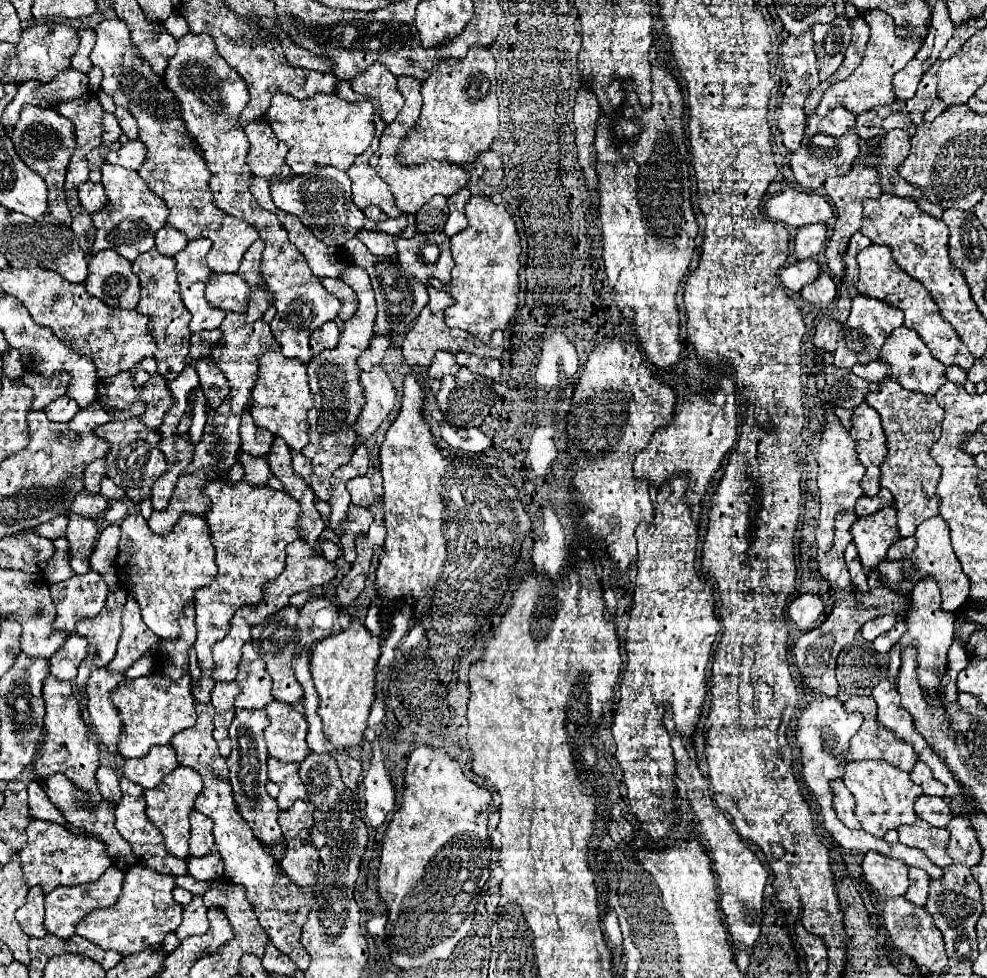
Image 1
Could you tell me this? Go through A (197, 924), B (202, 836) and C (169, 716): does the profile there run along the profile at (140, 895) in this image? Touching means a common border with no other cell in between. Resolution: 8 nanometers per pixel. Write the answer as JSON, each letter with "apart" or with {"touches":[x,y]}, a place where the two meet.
{"A":{"touches":[181,917]},"B":"apart","C":"apart"}

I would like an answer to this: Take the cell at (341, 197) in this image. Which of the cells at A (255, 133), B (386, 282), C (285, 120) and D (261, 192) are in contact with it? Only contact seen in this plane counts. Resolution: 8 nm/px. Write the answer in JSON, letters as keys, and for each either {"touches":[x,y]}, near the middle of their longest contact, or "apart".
{"A":{"touches":[279,177]},"B":{"touches":[348,239]},"C":{"touches":[320,166]},"D":{"touches":[271,197]}}

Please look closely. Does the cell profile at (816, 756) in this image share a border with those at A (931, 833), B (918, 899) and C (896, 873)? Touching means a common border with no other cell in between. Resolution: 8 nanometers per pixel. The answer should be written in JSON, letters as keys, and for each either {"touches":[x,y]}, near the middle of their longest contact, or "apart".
{"A":{"touches":[923,852]},"B":{"touches":[921,869]},"C":{"touches":[888,856]}}

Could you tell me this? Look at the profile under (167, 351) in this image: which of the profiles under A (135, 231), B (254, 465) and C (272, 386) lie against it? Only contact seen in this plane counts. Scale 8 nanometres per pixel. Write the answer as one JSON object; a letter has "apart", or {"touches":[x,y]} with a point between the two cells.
{"A":{"touches":[142,253]},"B":"apart","C":"apart"}

